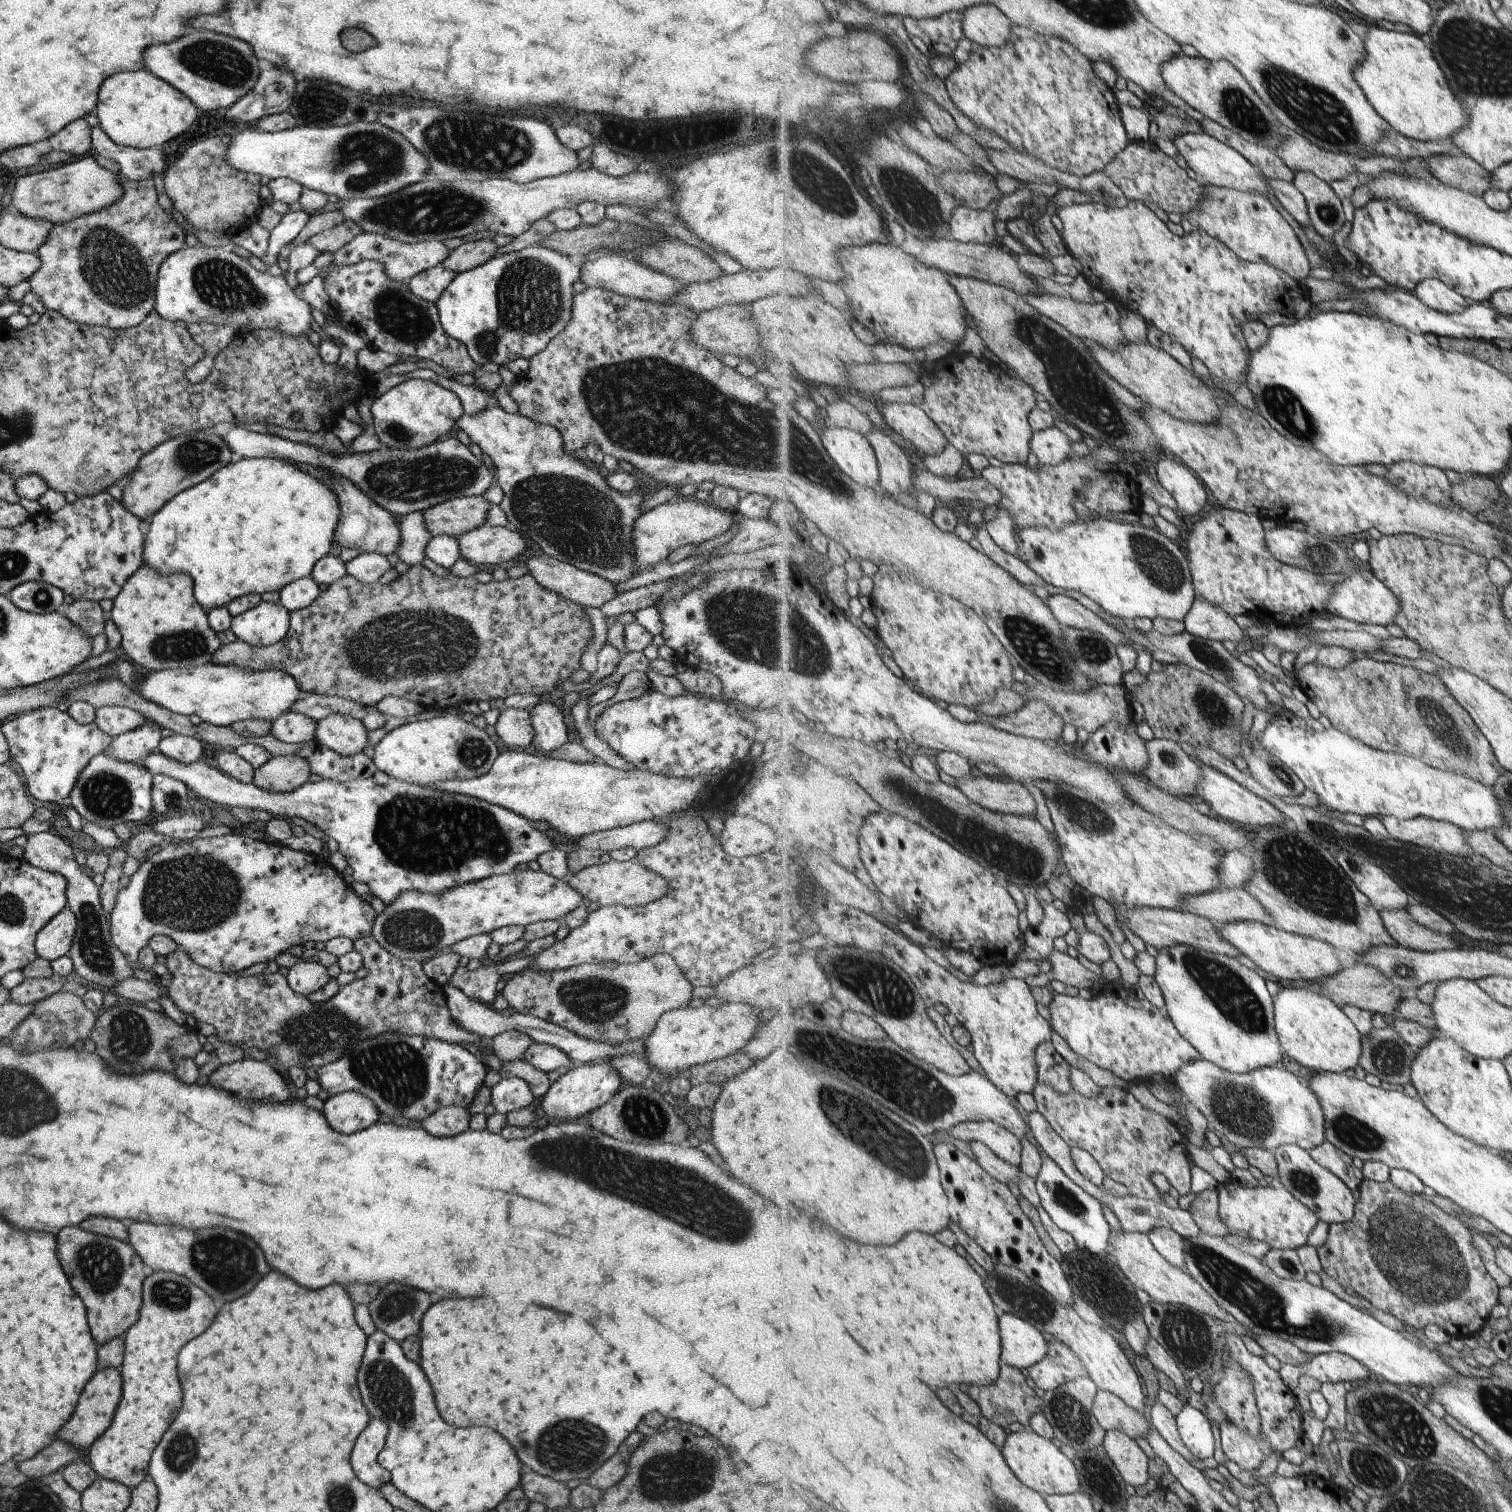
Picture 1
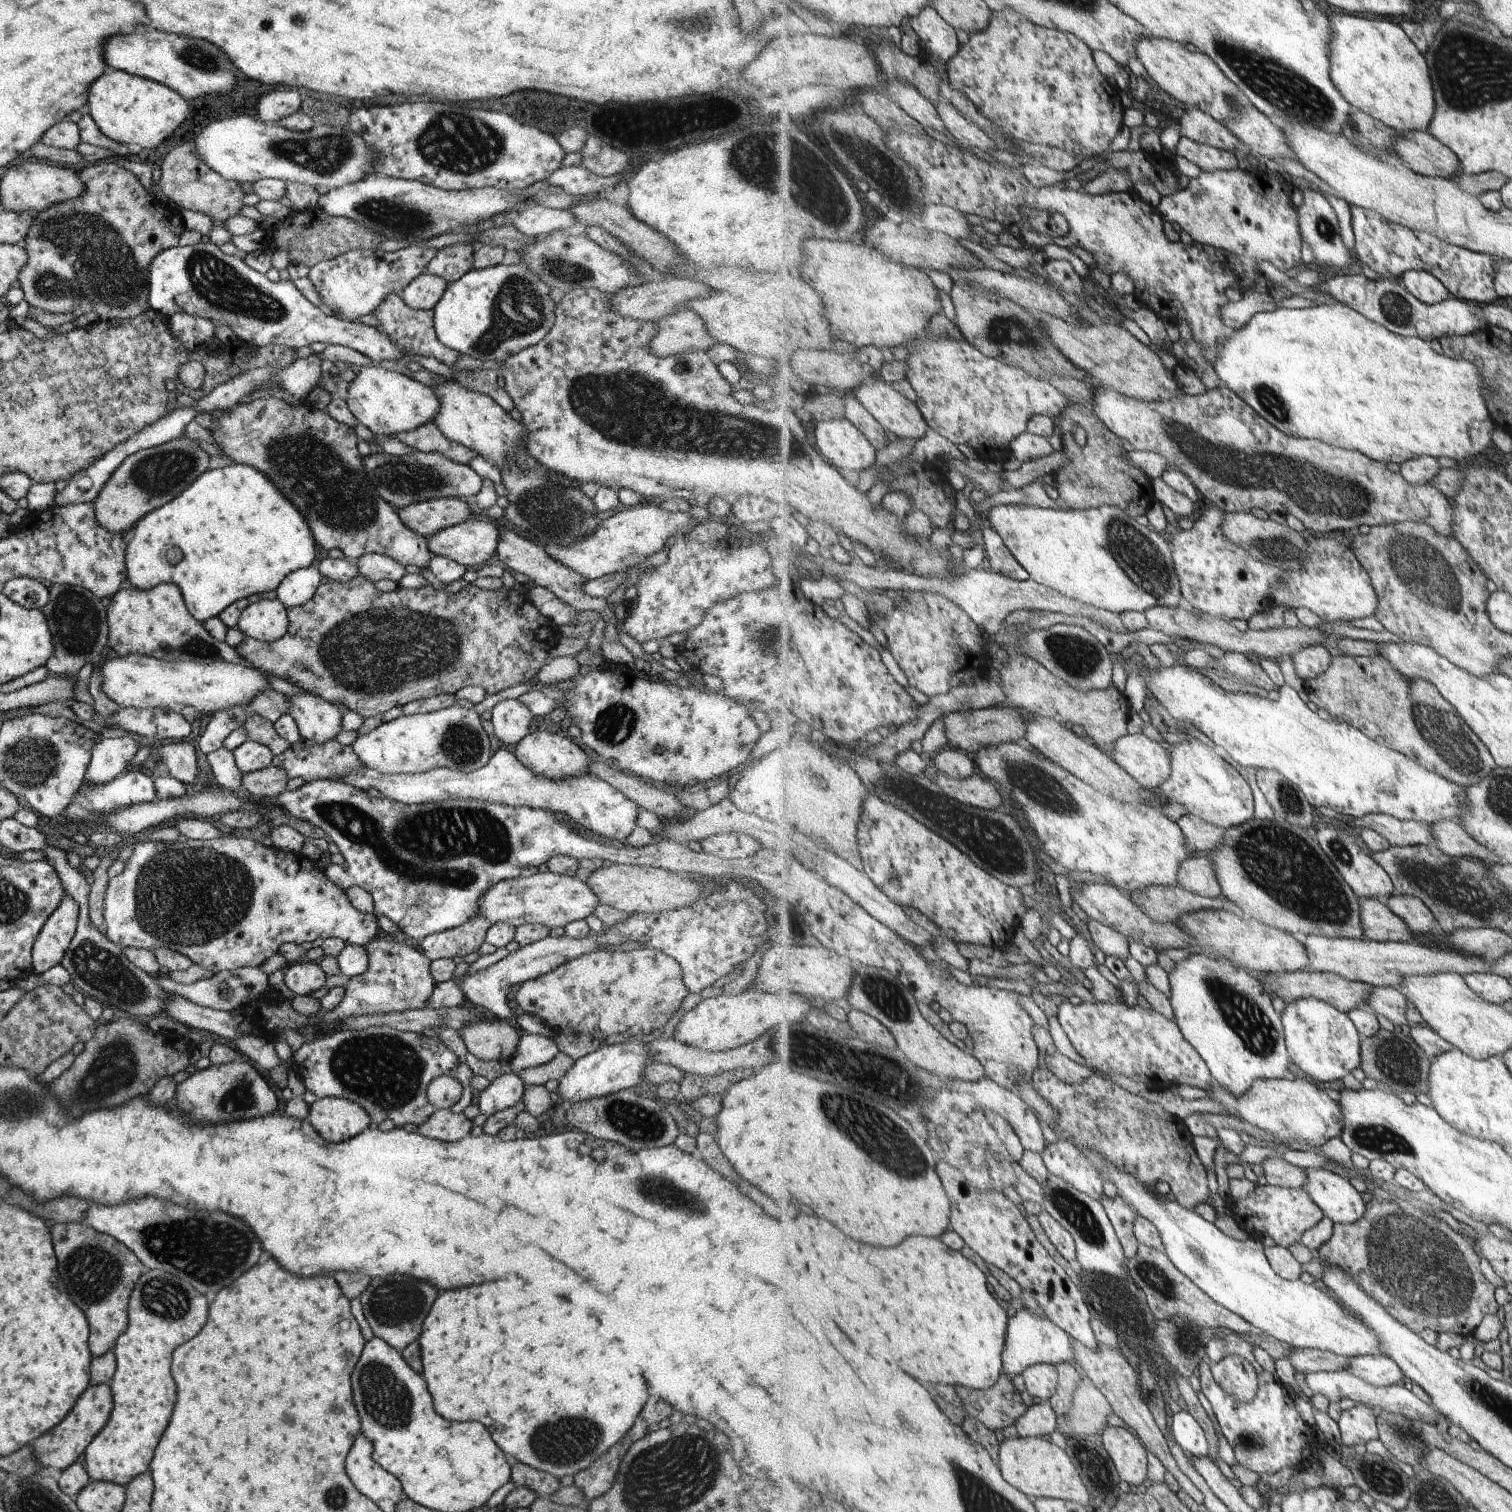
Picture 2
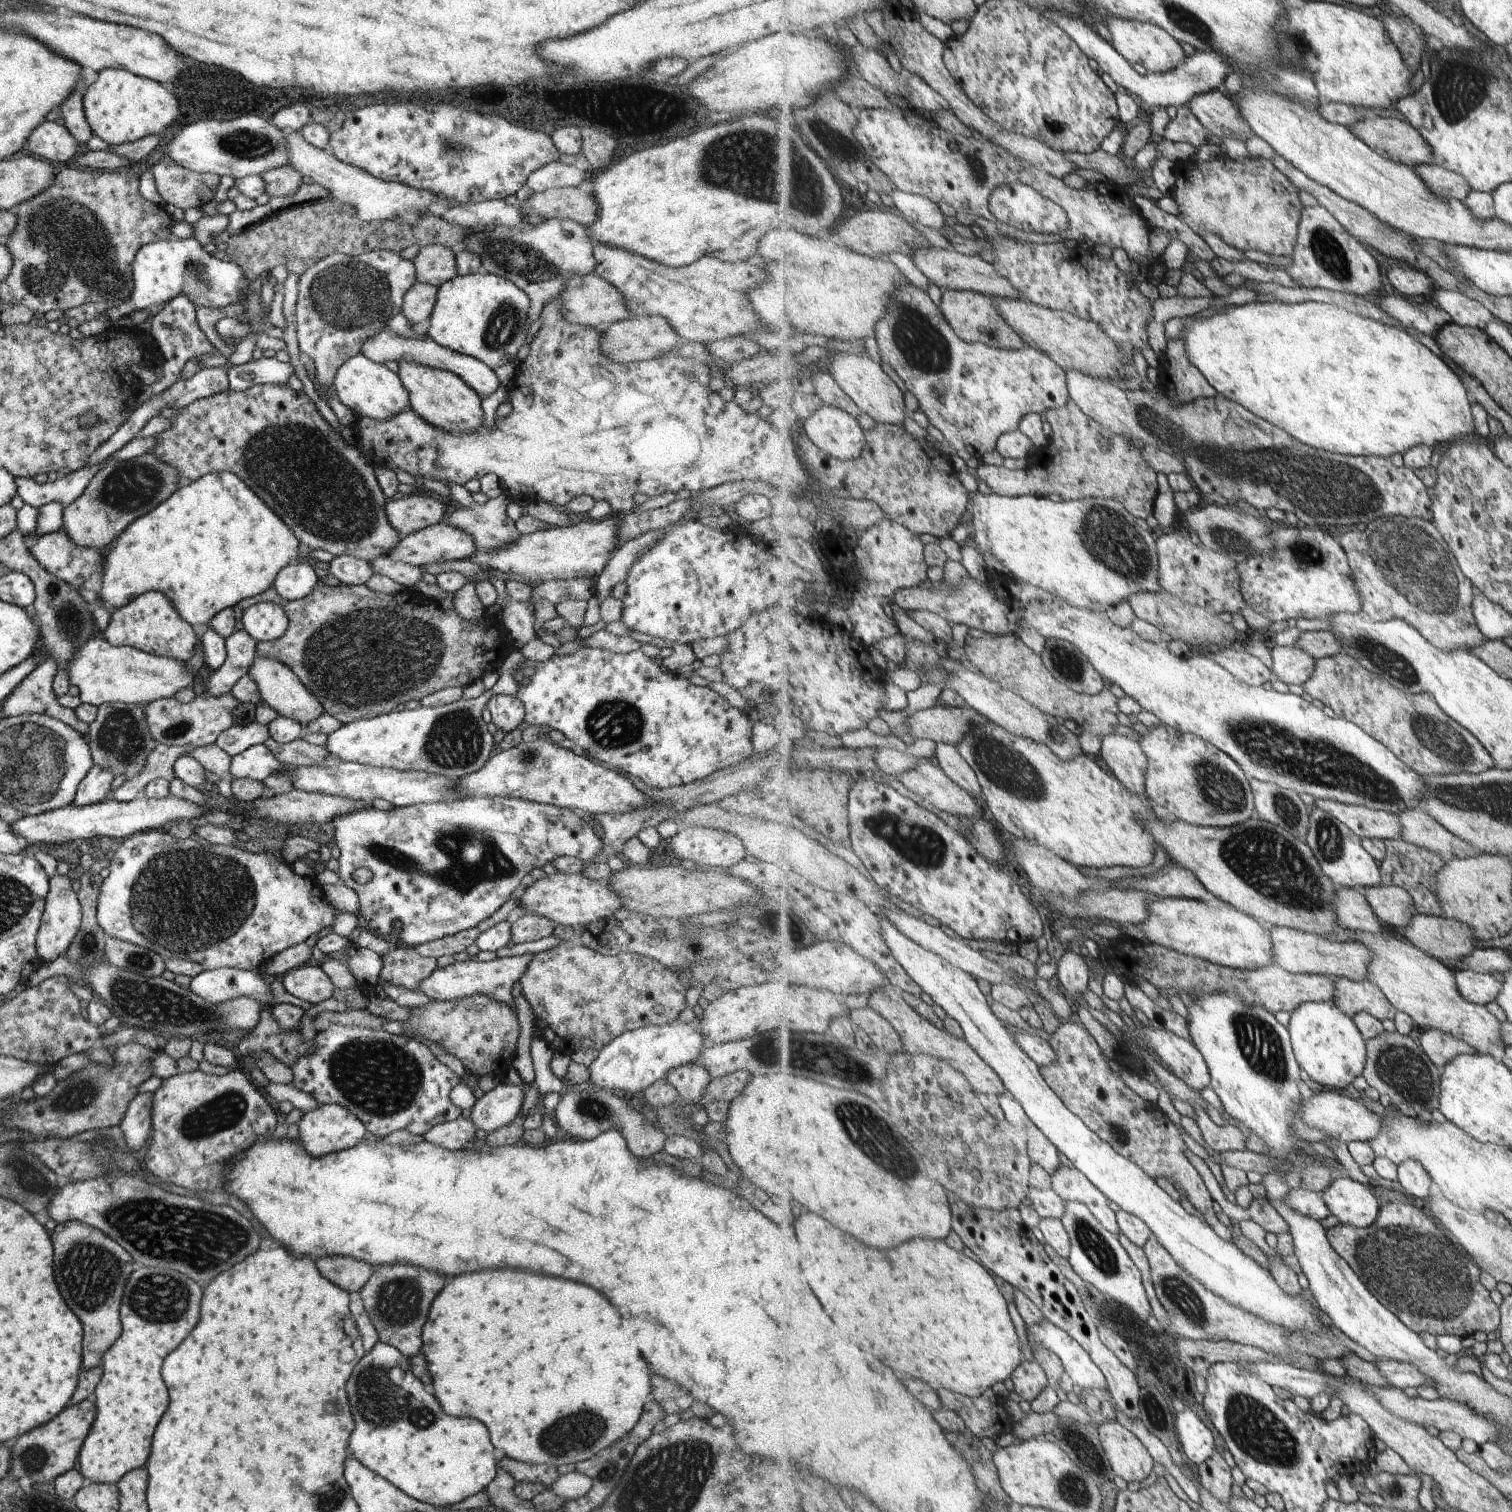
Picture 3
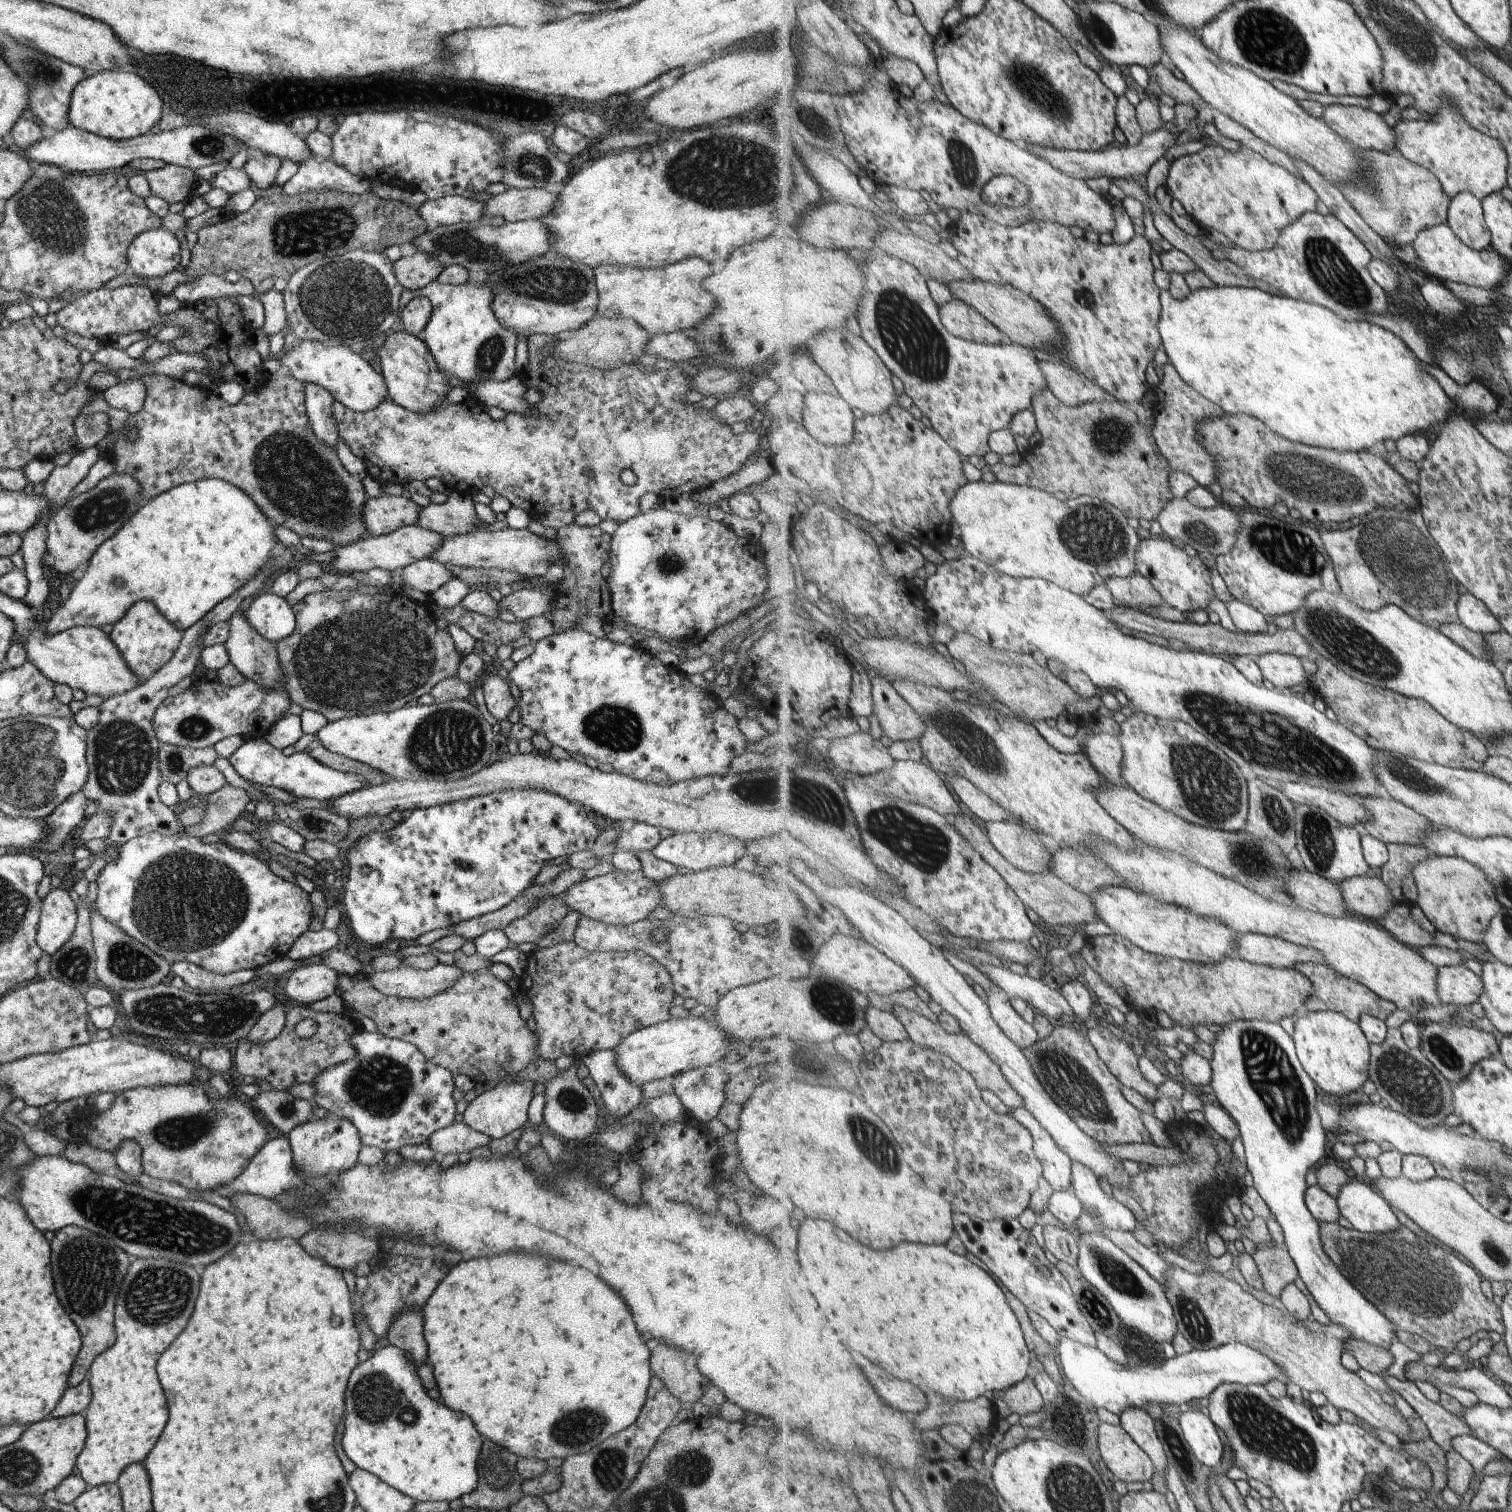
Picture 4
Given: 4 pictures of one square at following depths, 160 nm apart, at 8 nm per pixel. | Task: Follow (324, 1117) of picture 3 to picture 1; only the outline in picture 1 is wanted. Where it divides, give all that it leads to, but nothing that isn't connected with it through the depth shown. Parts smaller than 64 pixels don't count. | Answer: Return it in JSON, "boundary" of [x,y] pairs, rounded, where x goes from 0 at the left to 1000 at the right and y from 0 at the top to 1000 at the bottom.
{"boundary":[[[233,721],[215,727],[212,735],[216,743],[226,750],[240,747],[250,740],[248,730],[243,725]]]}

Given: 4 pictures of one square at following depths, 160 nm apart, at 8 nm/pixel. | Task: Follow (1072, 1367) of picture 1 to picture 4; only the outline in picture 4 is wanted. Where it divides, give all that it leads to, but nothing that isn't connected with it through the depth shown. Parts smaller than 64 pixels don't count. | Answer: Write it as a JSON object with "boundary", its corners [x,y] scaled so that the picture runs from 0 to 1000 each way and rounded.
{"boundary":[[[683,907],[678,913],[665,919],[663,926],[669,934],[678,937],[681,934],[687,934],[688,931],[691,931],[690,923],[683,913],[684,908]]]}

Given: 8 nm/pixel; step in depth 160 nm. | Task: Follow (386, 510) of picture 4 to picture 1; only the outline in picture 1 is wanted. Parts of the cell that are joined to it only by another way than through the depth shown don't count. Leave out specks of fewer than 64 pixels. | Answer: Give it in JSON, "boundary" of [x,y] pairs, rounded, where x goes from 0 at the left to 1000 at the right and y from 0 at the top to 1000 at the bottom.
{"boundary":[[[317,328],[296,330],[280,337],[280,345],[285,354],[305,354],[321,346],[324,333]]]}

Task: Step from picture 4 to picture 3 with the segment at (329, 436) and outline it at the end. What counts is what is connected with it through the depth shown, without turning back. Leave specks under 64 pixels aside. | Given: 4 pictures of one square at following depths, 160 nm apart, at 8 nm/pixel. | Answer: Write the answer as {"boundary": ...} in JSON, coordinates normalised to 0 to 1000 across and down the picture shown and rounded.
{"boundary":[[[253,164],[233,170],[220,167],[200,179],[196,188],[196,223],[197,231],[208,241],[209,253],[214,255],[211,258],[219,255],[223,243],[238,233],[238,229],[242,224],[255,218],[256,213],[265,206],[266,196],[274,185],[273,174],[267,171],[264,167]]]}

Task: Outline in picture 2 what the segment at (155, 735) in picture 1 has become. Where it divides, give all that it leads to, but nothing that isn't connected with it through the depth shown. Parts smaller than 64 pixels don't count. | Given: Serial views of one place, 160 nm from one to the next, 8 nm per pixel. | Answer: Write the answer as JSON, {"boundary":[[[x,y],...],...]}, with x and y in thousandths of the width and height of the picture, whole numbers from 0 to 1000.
{"boundary":[[[87,487],[66,488],[62,493],[60,505],[56,512],[55,519],[59,518],[66,519],[77,515],[78,513],[85,509],[85,504],[92,495],[92,491]]]}

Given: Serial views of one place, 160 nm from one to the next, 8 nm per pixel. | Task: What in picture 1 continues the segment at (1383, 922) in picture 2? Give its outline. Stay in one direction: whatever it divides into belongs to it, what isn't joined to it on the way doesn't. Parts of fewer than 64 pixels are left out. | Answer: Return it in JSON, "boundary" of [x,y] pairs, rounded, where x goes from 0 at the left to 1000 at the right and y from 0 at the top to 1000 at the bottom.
{"boundary":[[[913,602],[913,604],[917,615],[927,626],[938,629],[959,629],[966,627],[962,619],[938,611],[931,602]]]}

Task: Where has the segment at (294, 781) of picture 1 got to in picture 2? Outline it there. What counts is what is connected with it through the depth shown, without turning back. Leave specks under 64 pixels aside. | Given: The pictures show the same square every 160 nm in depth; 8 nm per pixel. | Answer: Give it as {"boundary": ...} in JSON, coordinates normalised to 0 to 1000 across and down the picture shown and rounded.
{"boundary":[[[183,506],[162,511],[160,513],[159,524],[167,527],[181,527],[188,522],[190,515],[188,510]]]}

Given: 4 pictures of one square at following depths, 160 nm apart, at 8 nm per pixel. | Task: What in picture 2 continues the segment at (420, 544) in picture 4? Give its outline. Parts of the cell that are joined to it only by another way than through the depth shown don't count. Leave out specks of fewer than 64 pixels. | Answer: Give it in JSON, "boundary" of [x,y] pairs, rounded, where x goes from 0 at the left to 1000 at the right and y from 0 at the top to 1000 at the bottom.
{"boundary":[[[310,342],[304,347],[294,349],[283,360],[285,367],[292,367],[308,374],[318,374],[327,368],[331,352],[320,342]]]}

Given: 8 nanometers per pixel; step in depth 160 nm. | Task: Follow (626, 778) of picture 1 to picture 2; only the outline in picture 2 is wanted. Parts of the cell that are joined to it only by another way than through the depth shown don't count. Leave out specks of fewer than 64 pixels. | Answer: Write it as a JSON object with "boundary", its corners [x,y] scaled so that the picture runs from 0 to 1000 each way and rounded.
{"boundary":[[[338,495],[329,495],[323,501],[322,505],[312,511],[293,507],[280,511],[254,513],[239,507],[237,509],[232,510],[222,516],[229,517],[234,522],[239,523],[248,521],[252,526],[269,532],[288,531],[296,528],[315,528],[339,534],[358,535],[367,538],[370,537],[382,546],[384,546],[386,550],[403,554],[409,559],[411,559],[413,554],[421,547],[420,542],[423,537],[419,530],[392,512],[387,511],[366,517],[348,509],[348,507],[341,502]]]}

